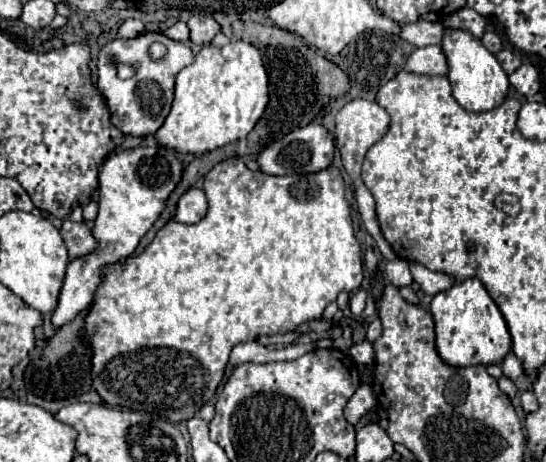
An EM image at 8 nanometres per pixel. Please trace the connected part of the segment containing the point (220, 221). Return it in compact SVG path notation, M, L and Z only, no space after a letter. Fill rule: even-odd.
M227 158L215 164L205 174L203 192L207 196L209 210L201 222L189 226L189 224L179 224L175 220L169 220L161 230L157 230L153 242L149 242L141 254L127 256L119 260L117 264L109 264L101 268L101 284L97 286L93 304L85 316L83 338L93 350L93 364L91 364L93 388L109 406L121 406L129 410L157 414L171 422L187 422L215 396L217 386L221 384L225 376L229 352L235 344L257 340L259 336L265 336L265 334L273 336L273 334L293 332L299 324L321 318L325 306L333 302L341 290L353 292L355 288L361 286L361 280L363 280L361 246L353 232L349 202L345 198L345 182L343 182L341 172L335 166L329 166L327 170L321 170L317 174L271 176L263 172L251 172L241 158Z

